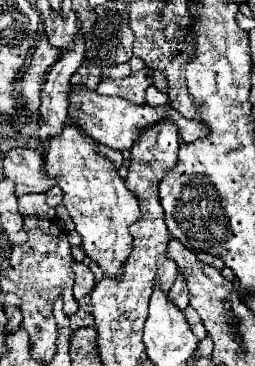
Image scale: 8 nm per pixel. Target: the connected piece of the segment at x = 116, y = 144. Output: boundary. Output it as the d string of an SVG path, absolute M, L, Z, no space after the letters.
M74 85L70 91L68 91L68 109L70 109L70 115L72 119L86 131L90 133L98 143L106 145L106 147L112 147L112 149L130 149L134 139L136 139L136 133L140 131L140 127L146 127L148 123L156 123L156 121L162 121L166 115L172 117L178 125L178 131L180 131L180 137L182 141L196 141L200 137L204 137L204 125L200 125L200 121L192 119L188 121L186 117L182 117L178 111L174 111L172 107L148 107L148 105L128 105L128 101L124 99L118 99L118 97L108 97L108 95L100 95L96 91L90 91L90 89L84 89L84 85Z

